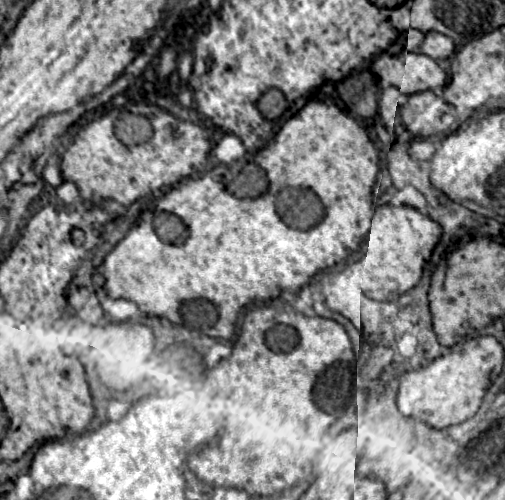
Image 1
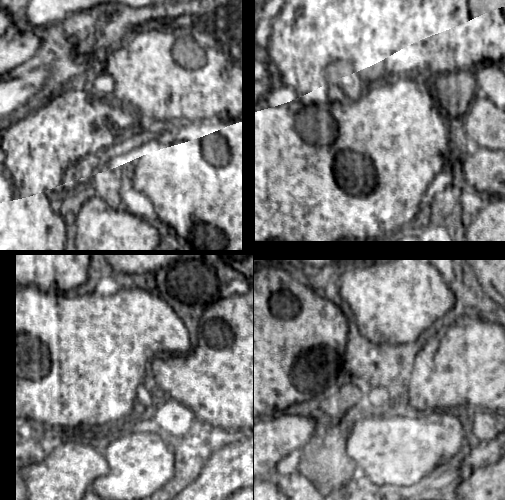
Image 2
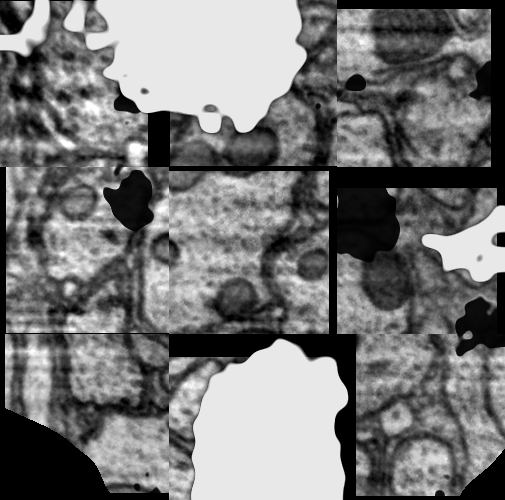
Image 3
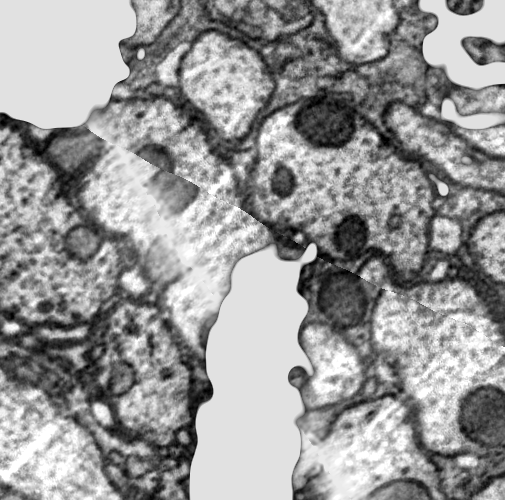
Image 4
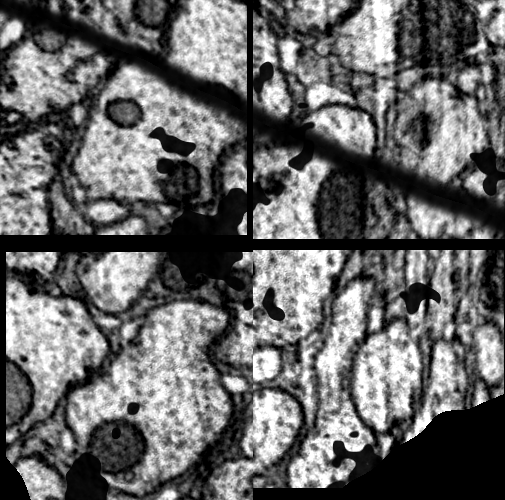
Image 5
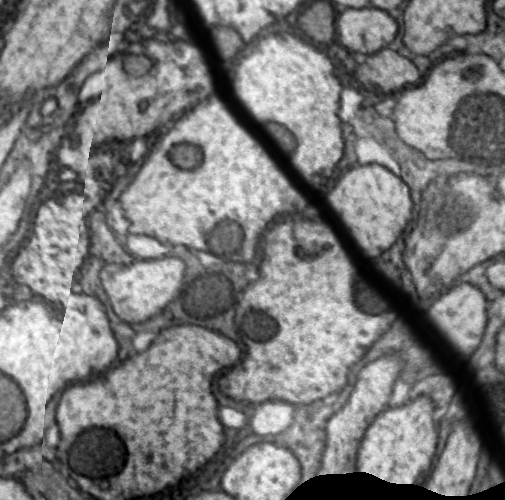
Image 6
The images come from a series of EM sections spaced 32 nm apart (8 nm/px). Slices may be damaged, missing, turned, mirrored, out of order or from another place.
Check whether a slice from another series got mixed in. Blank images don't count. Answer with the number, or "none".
none

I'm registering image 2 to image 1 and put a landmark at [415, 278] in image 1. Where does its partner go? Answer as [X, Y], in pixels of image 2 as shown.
[411, 336]

